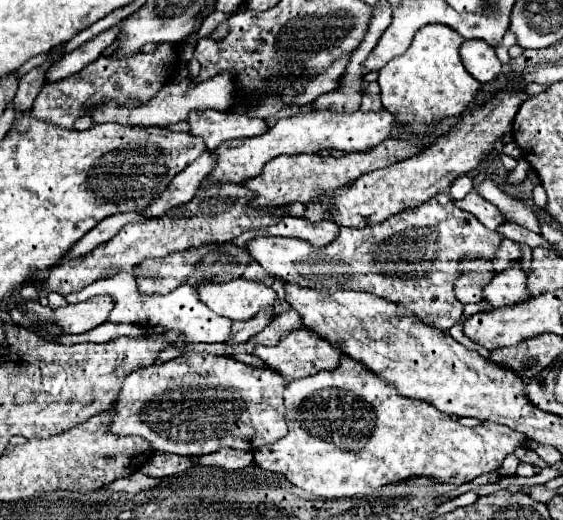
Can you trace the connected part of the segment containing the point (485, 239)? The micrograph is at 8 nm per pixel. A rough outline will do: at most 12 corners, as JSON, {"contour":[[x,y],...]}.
{"contour":[[439,193],[329,247],[257,237],[283,283],[365,291],[441,331],[463,304],[465,257],[493,261],[497,231],[449,229]]}

